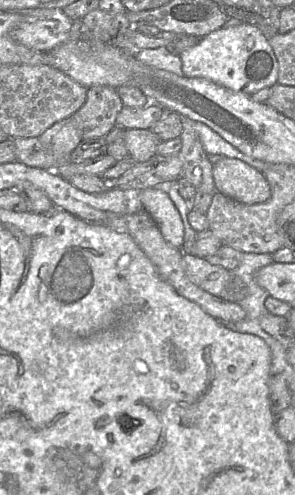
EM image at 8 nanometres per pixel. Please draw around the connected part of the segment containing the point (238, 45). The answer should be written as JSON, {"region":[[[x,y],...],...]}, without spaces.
{"region":[[[247,22],[212,31],[179,56],[184,76],[206,78],[233,91],[252,95],[278,82],[278,61],[269,40]]]}

